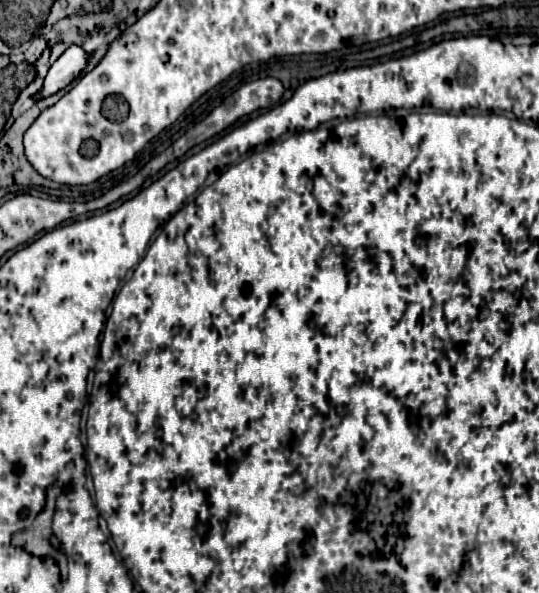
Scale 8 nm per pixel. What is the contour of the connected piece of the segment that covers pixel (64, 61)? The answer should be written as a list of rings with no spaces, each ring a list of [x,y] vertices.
[[[79,46],[67,48],[59,56],[59,60],[49,68],[49,72],[47,72],[47,76],[43,80],[43,88],[35,94],[35,100],[43,100],[43,98],[59,92],[67,84],[71,84],[81,74],[81,70],[85,68],[87,56],[89,54]]]

